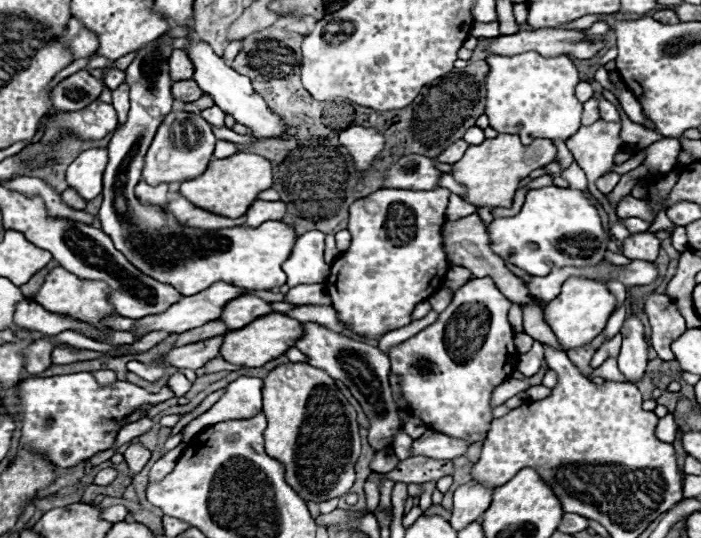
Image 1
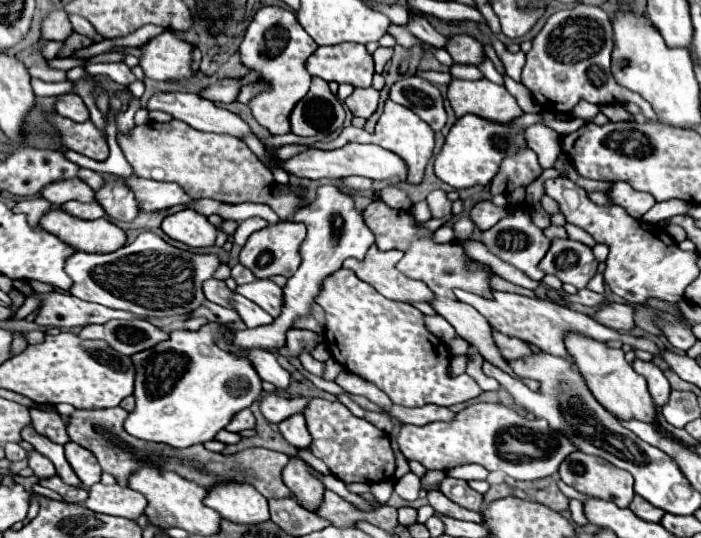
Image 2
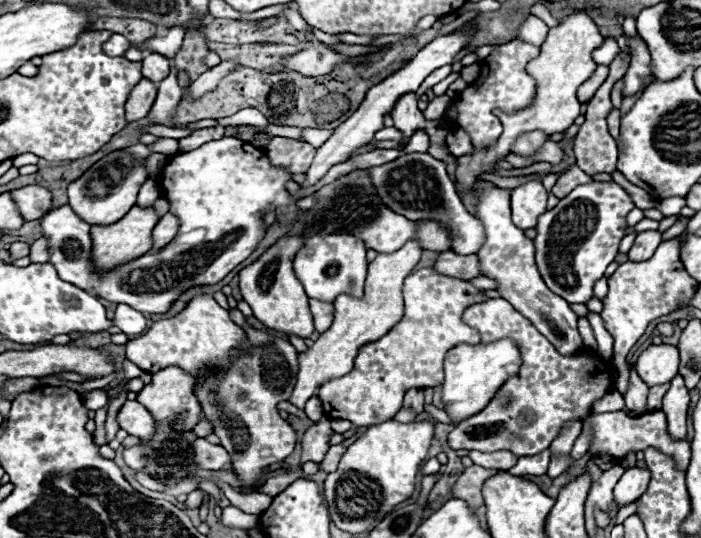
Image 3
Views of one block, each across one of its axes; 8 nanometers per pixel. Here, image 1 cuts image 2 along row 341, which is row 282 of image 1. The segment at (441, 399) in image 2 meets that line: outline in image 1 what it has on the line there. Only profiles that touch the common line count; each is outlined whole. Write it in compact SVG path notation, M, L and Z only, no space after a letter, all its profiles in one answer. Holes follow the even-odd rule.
M384 188L366 198L356 200L350 206L348 232L352 234L350 248L336 258L332 264L332 274L326 280L332 306L336 308L342 322L350 324L356 334L366 338L380 338L382 334L402 328L412 322L412 310L418 302L426 300L436 292L448 272L448 260L442 250L440 226L444 222L444 210L448 204L450 190L394 190Z

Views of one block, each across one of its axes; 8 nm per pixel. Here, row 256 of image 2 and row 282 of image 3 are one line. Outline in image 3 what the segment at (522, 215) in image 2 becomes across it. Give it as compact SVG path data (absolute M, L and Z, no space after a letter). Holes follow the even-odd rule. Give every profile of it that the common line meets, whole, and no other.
M490 184L480 188L476 196L476 212L486 232L486 242L478 252L484 274L498 282L498 292L528 320L532 320L532 324L554 344L560 354L578 354L584 348L578 334L578 316L570 310L564 298L552 294L544 286L534 264L534 242L526 238L524 230L520 230L510 218L510 190L500 190Z

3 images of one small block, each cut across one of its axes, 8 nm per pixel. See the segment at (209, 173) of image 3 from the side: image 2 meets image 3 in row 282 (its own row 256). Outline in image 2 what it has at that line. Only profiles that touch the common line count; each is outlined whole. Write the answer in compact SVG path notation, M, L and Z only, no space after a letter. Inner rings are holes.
M142 232L132 244L110 254L76 252L66 270L74 280L70 294L114 310L126 310L136 316L180 316L196 310L204 302L202 282L212 278L220 260L214 254L192 254L166 244L152 232Z

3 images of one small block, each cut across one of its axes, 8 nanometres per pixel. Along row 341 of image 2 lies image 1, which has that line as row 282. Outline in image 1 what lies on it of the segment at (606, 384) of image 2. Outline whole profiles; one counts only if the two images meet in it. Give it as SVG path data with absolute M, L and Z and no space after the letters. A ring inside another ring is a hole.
M568 278L562 284L562 292L544 306L544 320L552 328L562 350L572 350L590 344L604 330L614 306L616 300L604 284L590 278Z

